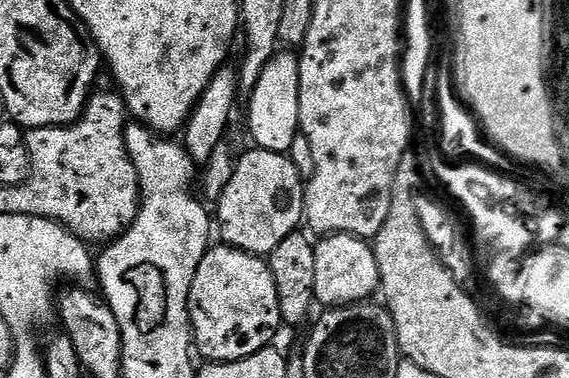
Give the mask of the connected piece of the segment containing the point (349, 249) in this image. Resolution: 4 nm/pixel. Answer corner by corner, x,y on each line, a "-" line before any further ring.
326,235
315,246
315,300
322,308
364,303
378,294
379,265
372,246
356,235

